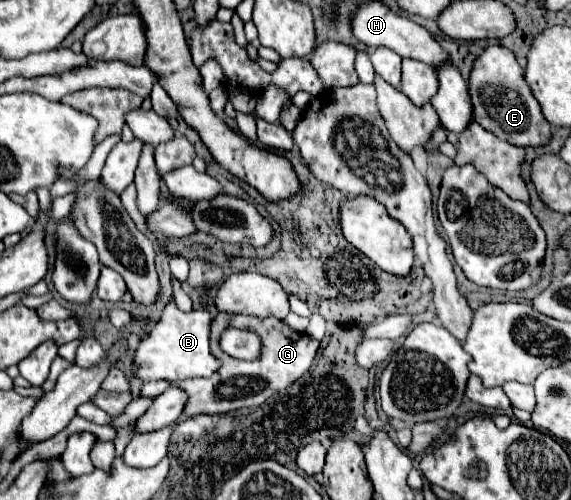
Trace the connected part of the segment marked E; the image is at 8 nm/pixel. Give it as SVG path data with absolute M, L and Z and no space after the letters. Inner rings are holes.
M492 45L486 47L482 55L476 57L468 91L474 107L474 121L478 121L486 131L494 133L502 141L518 147L536 147L550 141L550 123L542 117L540 105L534 99L530 87L524 81L522 67L516 63L514 53L508 47Z

